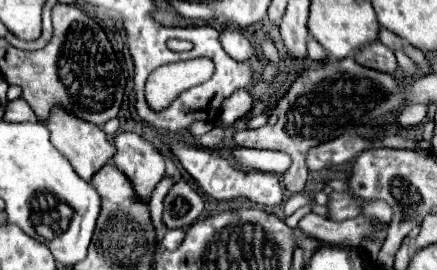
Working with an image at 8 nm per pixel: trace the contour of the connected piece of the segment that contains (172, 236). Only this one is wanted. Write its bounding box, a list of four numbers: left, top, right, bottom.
[162,229,185,251]

